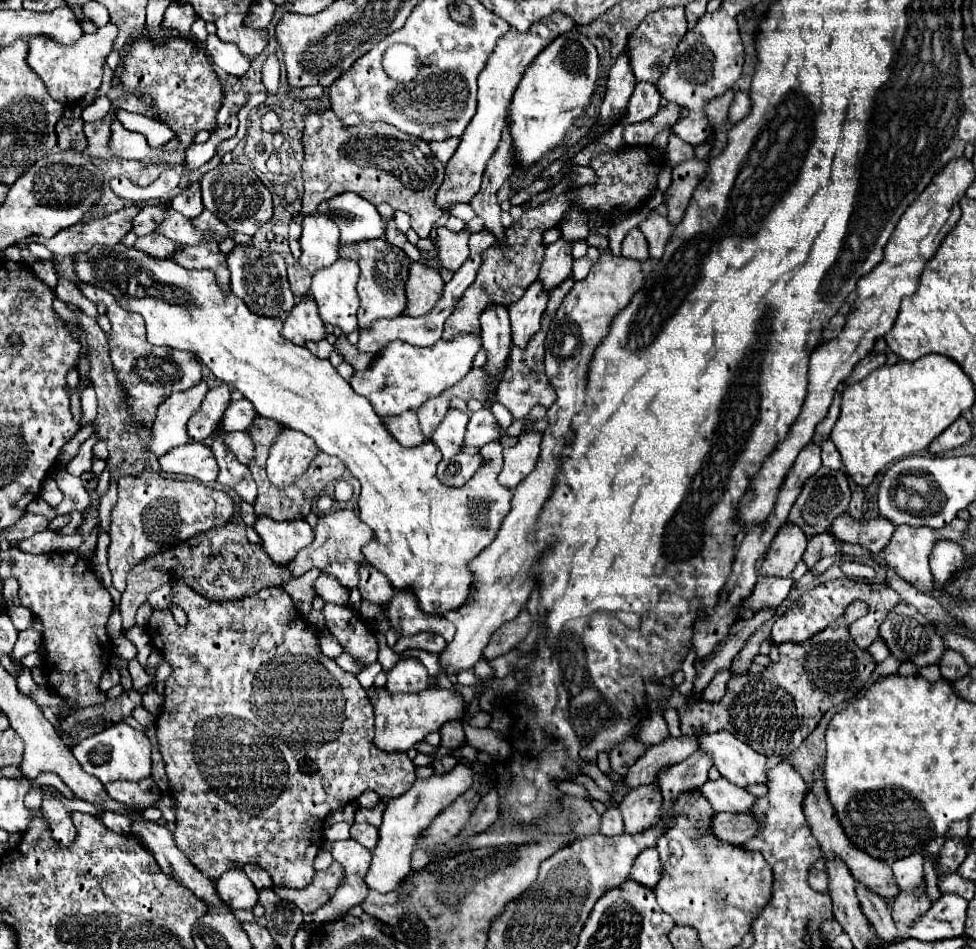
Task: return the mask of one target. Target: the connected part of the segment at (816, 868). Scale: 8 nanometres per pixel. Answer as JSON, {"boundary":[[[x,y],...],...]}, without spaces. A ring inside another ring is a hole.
{"boundary":[[[822,857],[822,859],[818,859],[818,861],[816,861],[814,865],[812,865],[808,881],[810,881],[810,887],[812,887],[812,889],[816,889],[816,891],[820,891],[820,893],[826,893],[826,873],[824,873],[824,857]]]}

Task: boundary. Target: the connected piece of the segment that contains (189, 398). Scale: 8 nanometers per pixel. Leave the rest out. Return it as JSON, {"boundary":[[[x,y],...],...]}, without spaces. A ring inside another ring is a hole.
{"boundary":[[[202,379],[188,391],[172,393],[160,407],[152,425],[152,441],[148,449],[154,455],[164,455],[172,447],[188,443],[186,423],[200,409],[202,399],[208,393],[208,383]]]}

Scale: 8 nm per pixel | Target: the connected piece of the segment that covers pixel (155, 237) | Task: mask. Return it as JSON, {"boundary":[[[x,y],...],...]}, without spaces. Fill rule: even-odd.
{"boundary":[[[150,233],[150,235],[146,235],[146,237],[138,237],[136,243],[134,243],[134,247],[140,249],[140,251],[150,253],[152,257],[170,257],[172,253],[178,251],[180,245],[176,245],[174,241],[170,241],[170,239],[164,237],[164,235]]]}

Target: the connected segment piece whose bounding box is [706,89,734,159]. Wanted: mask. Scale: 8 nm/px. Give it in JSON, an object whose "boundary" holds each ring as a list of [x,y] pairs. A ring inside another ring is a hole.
{"boundary":[[[730,89],[726,95],[722,97],[716,97],[710,105],[706,105],[706,117],[710,119],[712,127],[716,129],[716,145],[712,147],[710,151],[710,157],[716,157],[718,153],[722,153],[722,149],[726,147],[726,139],[728,139],[728,131],[730,131],[730,123],[728,123],[728,111],[730,111],[730,105],[734,101],[734,91]]]}

